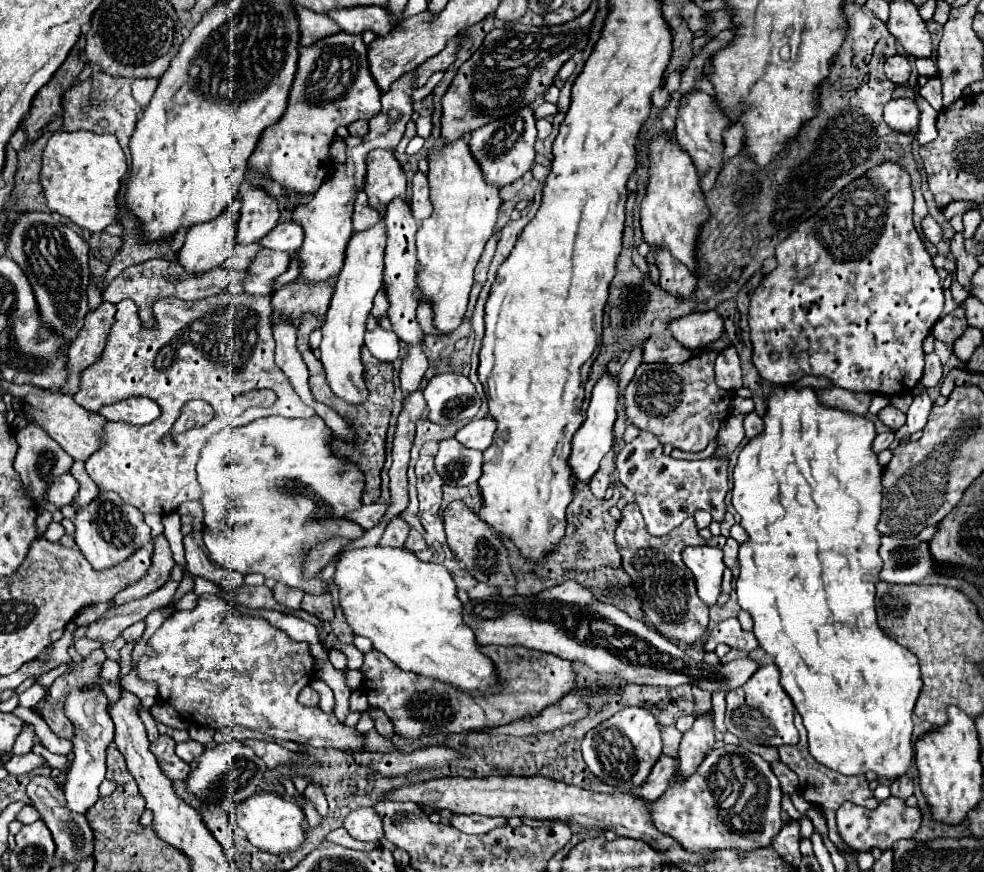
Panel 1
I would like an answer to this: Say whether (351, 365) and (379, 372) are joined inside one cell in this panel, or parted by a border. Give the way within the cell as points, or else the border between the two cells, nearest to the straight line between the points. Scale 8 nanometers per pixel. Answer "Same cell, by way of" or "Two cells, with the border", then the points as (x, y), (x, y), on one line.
Two cells, with the border (368, 398), (369, 390), (367, 389), (367, 384), (365, 381), (365, 366), (363, 360), (361, 359), (361, 351), (364, 346)

